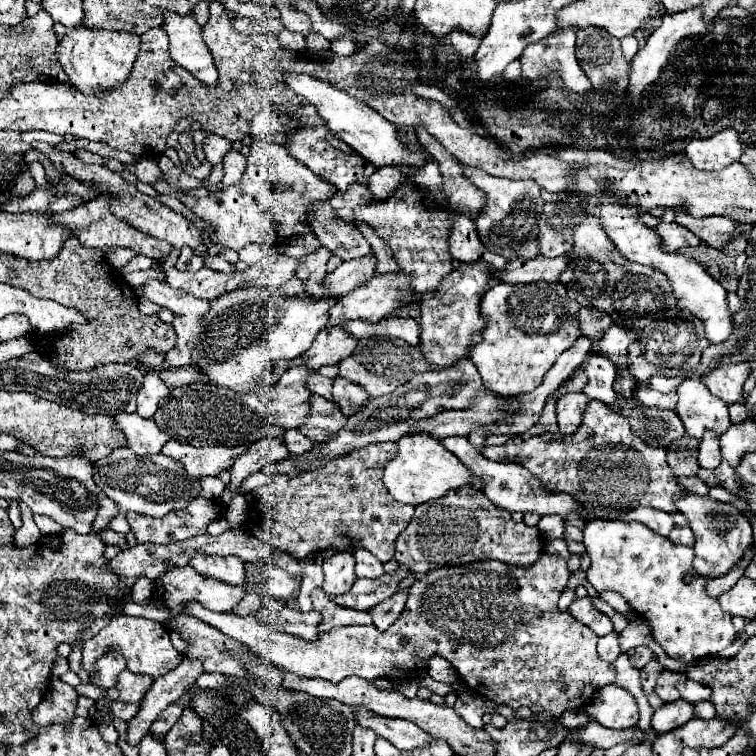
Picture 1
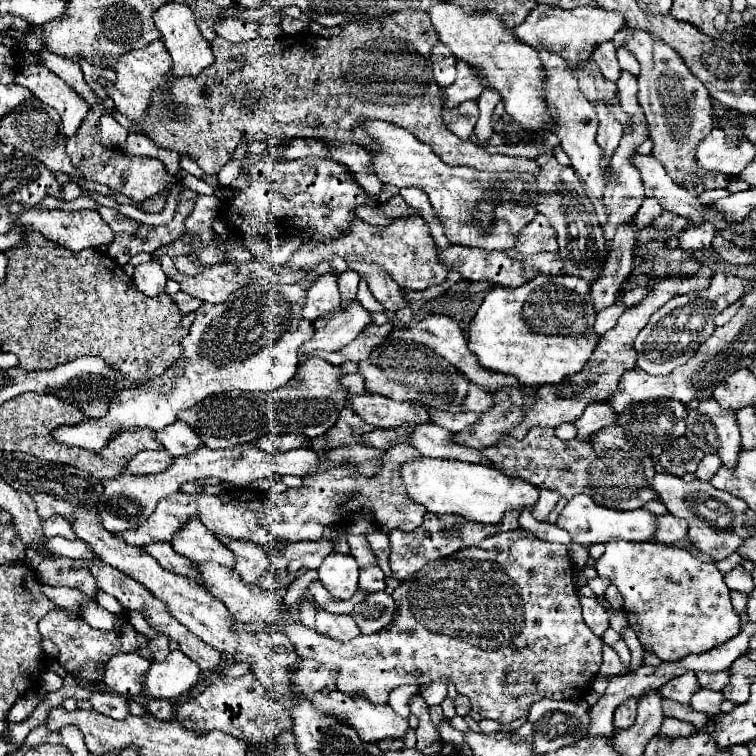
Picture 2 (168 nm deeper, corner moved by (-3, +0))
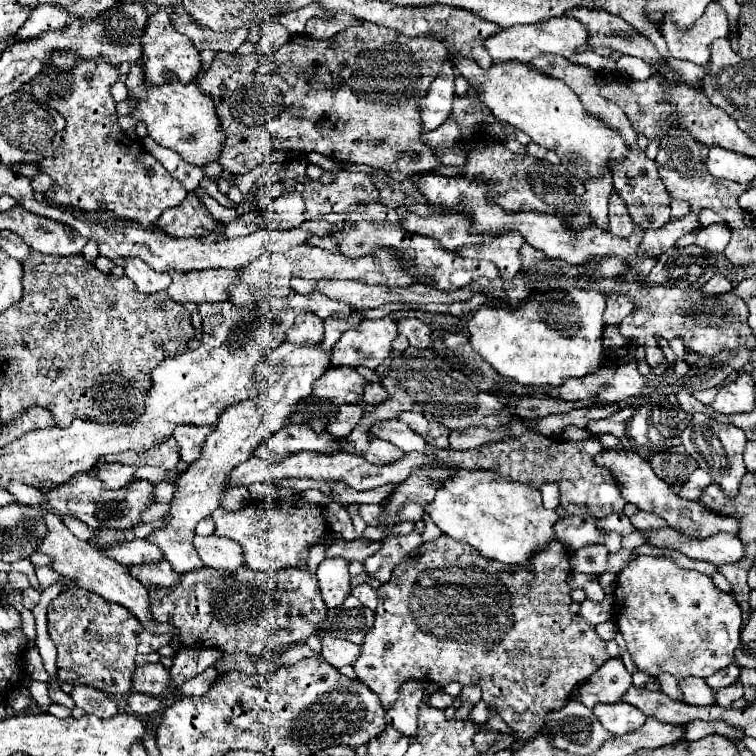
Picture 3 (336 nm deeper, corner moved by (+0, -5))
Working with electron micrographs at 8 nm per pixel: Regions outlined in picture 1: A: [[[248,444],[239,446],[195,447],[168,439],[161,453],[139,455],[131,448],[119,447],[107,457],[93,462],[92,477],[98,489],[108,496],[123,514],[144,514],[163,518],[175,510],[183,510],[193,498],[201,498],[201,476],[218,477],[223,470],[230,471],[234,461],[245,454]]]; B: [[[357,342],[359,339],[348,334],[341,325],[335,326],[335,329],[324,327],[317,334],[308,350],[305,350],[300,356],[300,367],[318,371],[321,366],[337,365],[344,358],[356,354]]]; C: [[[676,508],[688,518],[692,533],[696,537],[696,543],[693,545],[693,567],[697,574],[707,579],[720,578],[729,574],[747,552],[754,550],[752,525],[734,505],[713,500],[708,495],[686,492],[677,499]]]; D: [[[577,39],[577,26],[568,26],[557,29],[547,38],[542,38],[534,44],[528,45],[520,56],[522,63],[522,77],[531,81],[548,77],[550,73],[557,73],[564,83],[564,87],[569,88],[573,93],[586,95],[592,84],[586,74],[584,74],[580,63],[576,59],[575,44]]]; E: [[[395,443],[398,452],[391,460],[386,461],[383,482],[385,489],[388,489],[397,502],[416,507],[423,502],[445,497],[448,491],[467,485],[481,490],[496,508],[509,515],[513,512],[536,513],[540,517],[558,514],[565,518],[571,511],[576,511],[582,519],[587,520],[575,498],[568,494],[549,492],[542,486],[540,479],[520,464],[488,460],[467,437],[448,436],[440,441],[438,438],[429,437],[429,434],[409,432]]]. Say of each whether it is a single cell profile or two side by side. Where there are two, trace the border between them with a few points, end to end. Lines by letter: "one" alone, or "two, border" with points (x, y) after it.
A: two, border (161, 453), (176, 459), (189, 475), (197, 478)
B: one
C: one
D: one
E: two, border (441, 441), (478, 480), (481, 484), (480, 489)

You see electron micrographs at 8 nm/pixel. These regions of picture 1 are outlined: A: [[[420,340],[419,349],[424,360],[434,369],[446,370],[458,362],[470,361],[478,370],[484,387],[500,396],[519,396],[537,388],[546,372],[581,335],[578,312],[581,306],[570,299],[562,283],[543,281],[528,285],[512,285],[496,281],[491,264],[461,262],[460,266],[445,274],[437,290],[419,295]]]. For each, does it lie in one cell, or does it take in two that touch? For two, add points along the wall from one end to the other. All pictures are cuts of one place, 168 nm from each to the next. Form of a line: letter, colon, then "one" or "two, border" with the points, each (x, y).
A: two, border (494, 281), (481, 296), (479, 307), (486, 323), (481, 338), (468, 353), (469, 358)

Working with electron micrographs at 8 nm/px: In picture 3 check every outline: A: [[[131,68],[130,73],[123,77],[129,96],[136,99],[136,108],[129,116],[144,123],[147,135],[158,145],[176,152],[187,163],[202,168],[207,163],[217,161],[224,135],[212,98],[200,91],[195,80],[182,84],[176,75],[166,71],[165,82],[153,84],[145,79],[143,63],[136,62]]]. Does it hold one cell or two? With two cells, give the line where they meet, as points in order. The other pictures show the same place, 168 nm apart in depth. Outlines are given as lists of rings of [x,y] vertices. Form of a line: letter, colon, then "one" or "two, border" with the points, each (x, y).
A: one

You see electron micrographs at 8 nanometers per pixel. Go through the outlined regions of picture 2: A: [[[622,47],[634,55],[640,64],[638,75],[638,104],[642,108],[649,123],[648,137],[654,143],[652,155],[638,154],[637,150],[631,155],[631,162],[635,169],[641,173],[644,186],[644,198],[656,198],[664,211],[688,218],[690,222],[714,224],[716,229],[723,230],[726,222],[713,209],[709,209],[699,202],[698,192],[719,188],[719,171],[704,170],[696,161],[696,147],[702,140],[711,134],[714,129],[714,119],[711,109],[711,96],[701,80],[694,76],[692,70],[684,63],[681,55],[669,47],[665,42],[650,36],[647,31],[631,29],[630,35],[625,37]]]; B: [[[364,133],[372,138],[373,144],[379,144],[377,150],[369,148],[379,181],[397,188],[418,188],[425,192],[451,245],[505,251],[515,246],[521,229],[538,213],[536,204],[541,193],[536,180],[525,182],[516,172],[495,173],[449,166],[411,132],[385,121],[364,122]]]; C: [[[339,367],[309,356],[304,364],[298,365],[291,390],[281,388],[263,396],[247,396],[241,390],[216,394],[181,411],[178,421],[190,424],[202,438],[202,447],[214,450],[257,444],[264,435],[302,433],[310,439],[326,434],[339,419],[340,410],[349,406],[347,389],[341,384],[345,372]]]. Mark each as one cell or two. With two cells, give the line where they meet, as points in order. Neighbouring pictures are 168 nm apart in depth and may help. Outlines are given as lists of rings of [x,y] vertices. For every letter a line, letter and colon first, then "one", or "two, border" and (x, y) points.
A: two, border (651, 155), (677, 184), (697, 192)
B: one
C: one

